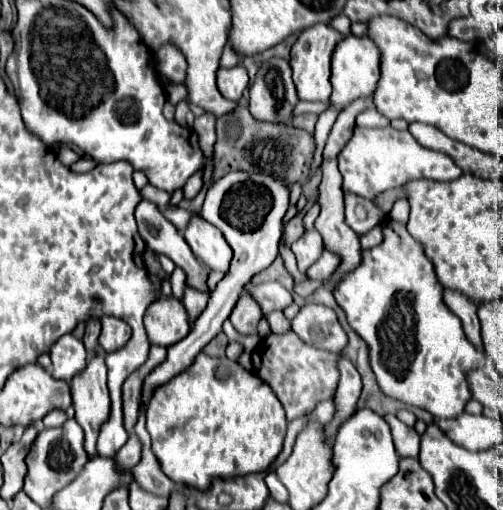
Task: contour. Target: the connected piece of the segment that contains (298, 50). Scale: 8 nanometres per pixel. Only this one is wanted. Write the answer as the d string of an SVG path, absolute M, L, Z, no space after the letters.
M314 24L314 26L306 28L300 34L300 38L296 40L296 44L292 46L292 52L290 52L290 66L294 72L292 80L296 84L300 100L328 102L330 92L332 92L330 80L328 80L330 78L330 56L332 56L332 50L340 38L342 38L342 34L338 34L328 24Z

